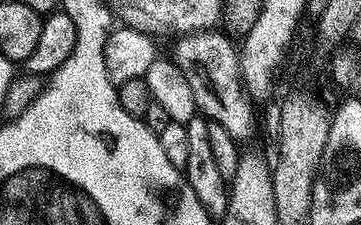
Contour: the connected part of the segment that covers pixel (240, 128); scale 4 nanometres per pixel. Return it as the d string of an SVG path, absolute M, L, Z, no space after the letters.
M219 30L210 32L198 32L192 36L185 36L174 41L175 53L173 59L185 78L189 81L189 86L193 89L195 107L210 123L217 126L225 126L225 130L236 142L244 142L255 132L255 108L251 105L252 93L248 92L243 85L243 75L239 65L239 54L236 45L230 35Z

